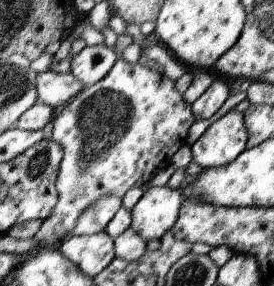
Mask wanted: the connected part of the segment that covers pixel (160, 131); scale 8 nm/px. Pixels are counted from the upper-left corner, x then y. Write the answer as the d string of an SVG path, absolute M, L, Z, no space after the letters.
M121 58L116 61L116 65L112 67L111 70L109 70L109 73L101 79L100 82L95 83L95 85L92 85L91 87L85 87L85 89L81 90L69 103L67 106L65 106L59 113L58 116L53 120L53 131L52 131L52 140L55 143L61 144L63 148L63 155L62 160L60 163L60 168L57 174L56 179L56 190L58 191L58 200L55 204L55 207L52 209L52 213L49 217L47 217L46 220L42 221L41 227L39 228L39 231L37 232L37 235L35 236L36 241L38 242L39 247L35 247L35 249L41 249L41 248L51 248L51 247L59 247L58 244L60 244L62 239L65 239L65 237L70 233L70 231L77 225L78 219L80 218L80 215L94 202L96 202L99 198L102 196L117 196L118 198L123 199L124 195L128 193L129 188L132 187L141 187L142 185L145 185L145 182L149 182L159 171L163 171L163 169L167 169L169 165L171 165L172 157L181 149L181 146L185 145L187 139L187 132L189 131L189 127L193 125L193 122L195 122L194 115L193 115L193 107L192 105L188 104L184 97L182 96L182 93L176 88L175 82L171 80L169 77L165 75L165 73L159 73L159 71L156 71L154 68L151 68L150 66L145 66L139 64L137 62L136 64L130 64L129 62L125 61L125 59Z

